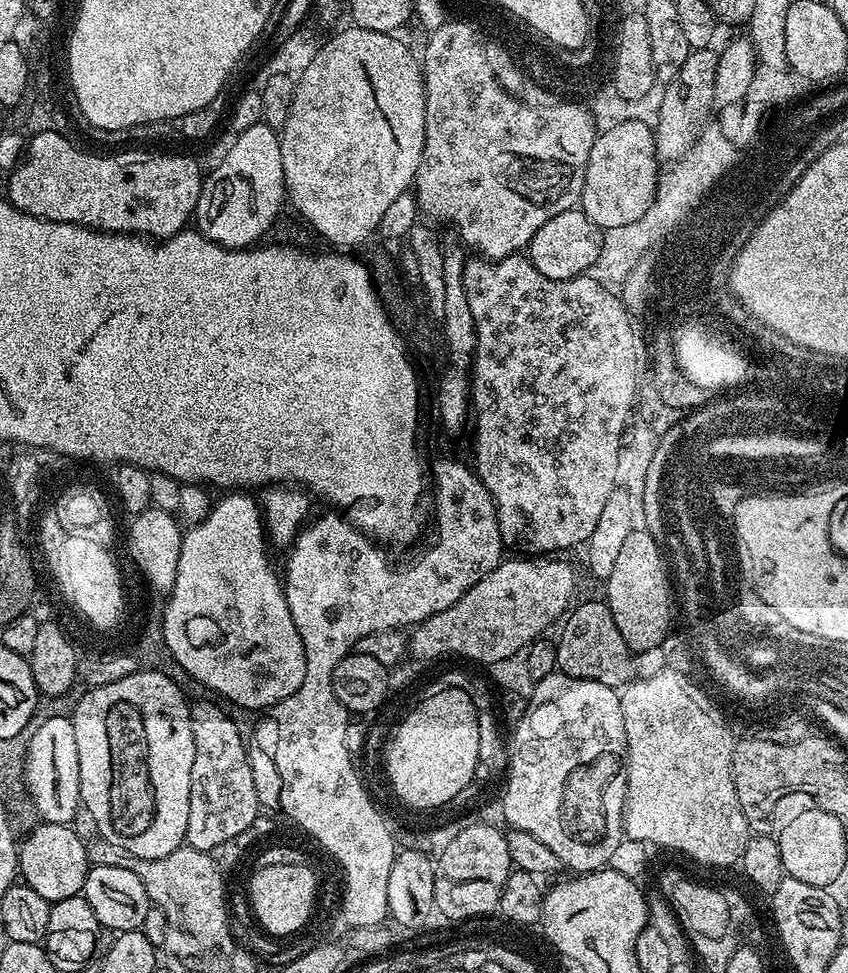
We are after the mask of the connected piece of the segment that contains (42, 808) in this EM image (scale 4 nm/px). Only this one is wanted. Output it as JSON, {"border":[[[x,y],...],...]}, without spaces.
{"border":[[[67,715],[42,719],[25,754],[25,782],[41,821],[71,825],[74,812],[81,803],[78,745],[74,742],[74,726]]]}

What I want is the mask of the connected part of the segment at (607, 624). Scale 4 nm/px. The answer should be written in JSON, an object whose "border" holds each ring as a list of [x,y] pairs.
{"border":[[[603,599],[588,600],[585,604],[578,604],[563,617],[564,629],[560,632],[560,640],[555,641],[557,669],[571,680],[602,682],[602,686],[610,686],[617,690],[623,689],[634,679],[634,653],[626,646],[626,638],[622,638],[622,634],[618,631],[614,614],[610,614],[608,605]]]}

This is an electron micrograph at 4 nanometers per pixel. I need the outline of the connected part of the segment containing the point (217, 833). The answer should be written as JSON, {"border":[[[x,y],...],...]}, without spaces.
{"border":[[[200,700],[191,705],[190,730],[194,734],[194,766],[190,769],[190,818],[186,818],[187,847],[212,854],[223,843],[230,842],[255,822],[262,807],[254,788],[253,771],[250,768],[246,737],[239,733],[234,722],[220,709],[216,702]]]}

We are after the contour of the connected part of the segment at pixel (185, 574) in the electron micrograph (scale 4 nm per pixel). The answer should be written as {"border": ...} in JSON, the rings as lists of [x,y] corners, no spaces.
{"border":[[[240,490],[221,496],[224,497],[211,505],[203,521],[193,523],[183,533],[178,572],[172,591],[166,596],[168,605],[162,608],[165,640],[174,658],[197,685],[205,684],[217,697],[229,699],[238,707],[268,710],[302,686],[302,678],[306,678],[306,650],[298,626],[290,618],[281,577],[268,561],[269,545],[259,503]]]}

